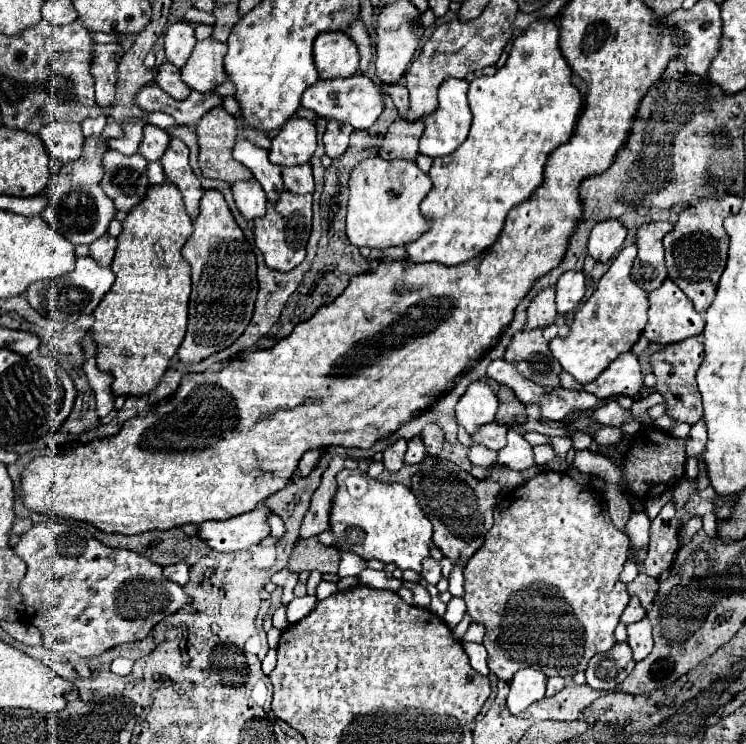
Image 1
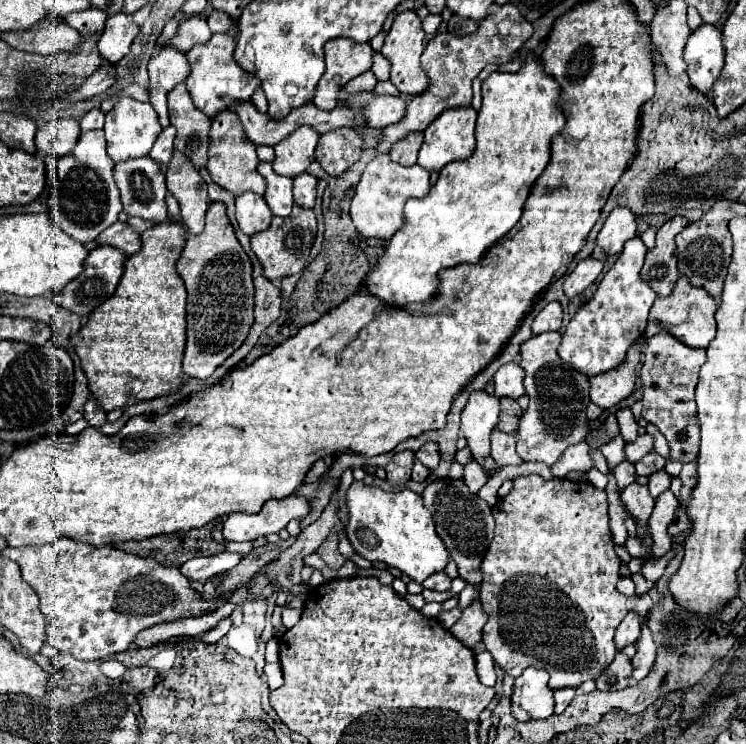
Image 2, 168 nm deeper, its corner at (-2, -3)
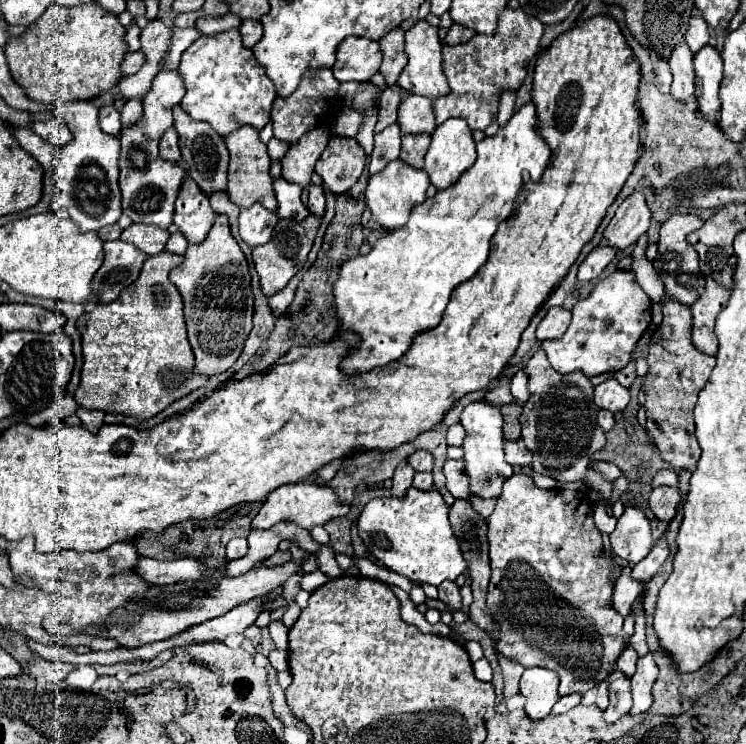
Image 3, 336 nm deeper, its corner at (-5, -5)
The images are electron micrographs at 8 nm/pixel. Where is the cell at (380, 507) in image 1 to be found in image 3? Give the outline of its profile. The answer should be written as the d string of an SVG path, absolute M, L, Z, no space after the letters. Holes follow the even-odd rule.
M410 487L400 499L370 499L360 513L358 535L384 567L416 583L440 585L444 579L456 581L468 567L448 523L448 505L438 489L420 491Z

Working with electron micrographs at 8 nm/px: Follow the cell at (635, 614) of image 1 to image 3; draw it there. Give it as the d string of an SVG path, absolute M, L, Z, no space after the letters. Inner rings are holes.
M626 645L624 651L620 653L618 661L616 661L616 667L618 667L622 673L626 673L628 677L632 677L632 673L634 673L634 665L636 665L636 659L638 659L636 649L634 649L632 645Z

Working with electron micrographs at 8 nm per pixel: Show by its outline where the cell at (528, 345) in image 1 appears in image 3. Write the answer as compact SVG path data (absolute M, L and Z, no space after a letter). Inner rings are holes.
M538 349L530 357L524 371L530 379L530 399L524 405L520 425L522 439L534 457L532 469L536 473L550 475L560 483L582 481L592 455L600 451L606 443L604 431L596 423L598 407L592 401L594 385L582 373L558 373L550 365L542 349Z

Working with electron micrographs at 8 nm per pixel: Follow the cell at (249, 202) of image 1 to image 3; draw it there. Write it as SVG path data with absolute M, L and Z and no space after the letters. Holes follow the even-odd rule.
M254 203L248 209L240 211L240 237L250 245L264 245L272 237L272 229L276 225L276 215L268 211L264 205Z

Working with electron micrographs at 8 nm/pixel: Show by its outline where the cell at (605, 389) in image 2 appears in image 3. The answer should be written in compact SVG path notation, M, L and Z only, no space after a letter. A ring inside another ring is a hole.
M606 381L596 385L594 389L594 403L600 409L608 411L622 411L630 401L630 393L626 387L622 387L618 381Z

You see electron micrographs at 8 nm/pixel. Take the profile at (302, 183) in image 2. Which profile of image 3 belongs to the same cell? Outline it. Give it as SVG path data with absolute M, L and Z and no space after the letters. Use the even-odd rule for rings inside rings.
M308 185L308 211L316 217L324 215L324 189L320 185Z

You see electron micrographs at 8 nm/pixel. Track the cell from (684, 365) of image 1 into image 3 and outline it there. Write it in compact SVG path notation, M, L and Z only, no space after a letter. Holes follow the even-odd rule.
M664 297L664 321L656 329L650 341L648 355L648 373L644 377L646 391L646 431L654 437L656 447L666 463L674 469L696 469L700 457L700 445L694 437L694 405L698 391L706 385L710 371L716 365L712 355L704 355L690 341L690 311L686 305Z

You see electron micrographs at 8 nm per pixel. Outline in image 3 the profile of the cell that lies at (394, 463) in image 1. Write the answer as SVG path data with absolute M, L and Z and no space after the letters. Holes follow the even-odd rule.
M400 465L396 471L394 471L394 477L392 477L392 493L394 497L404 497L404 493L412 487L412 477L414 477L414 469L410 469L410 465Z

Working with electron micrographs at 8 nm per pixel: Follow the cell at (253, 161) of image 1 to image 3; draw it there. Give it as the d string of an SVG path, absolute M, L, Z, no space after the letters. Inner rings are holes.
M282 177L274 179L274 193L278 199L278 209L276 215L282 219L296 219L302 221L308 215L306 205L302 205L302 189L300 185L288 183Z

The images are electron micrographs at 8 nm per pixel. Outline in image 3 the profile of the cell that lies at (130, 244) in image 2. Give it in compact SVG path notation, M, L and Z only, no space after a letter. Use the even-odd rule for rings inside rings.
M132 223L128 229L122 231L122 241L132 243L134 247L142 249L146 255L156 255L166 247L170 233L156 227L156 225L146 225L146 223Z

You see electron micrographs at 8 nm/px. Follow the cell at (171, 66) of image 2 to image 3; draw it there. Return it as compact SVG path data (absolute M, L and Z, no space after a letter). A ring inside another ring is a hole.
M180 67L176 69L162 69L148 95L142 99L144 107L144 121L124 129L120 133L120 189L122 189L122 209L134 223L150 223L162 229L172 225L174 215L174 201L180 189L180 183L186 171L180 165L168 163L158 155L158 141L162 133L172 127L172 107L178 105L184 97L182 73Z

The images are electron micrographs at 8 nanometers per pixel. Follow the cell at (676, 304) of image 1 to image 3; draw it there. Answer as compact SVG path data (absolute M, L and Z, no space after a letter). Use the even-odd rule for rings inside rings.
M706 281L704 293L694 305L688 305L692 313L692 341L694 345L708 355L716 355L718 339L714 335L714 323L718 313L726 307L730 291L718 285L716 281Z

